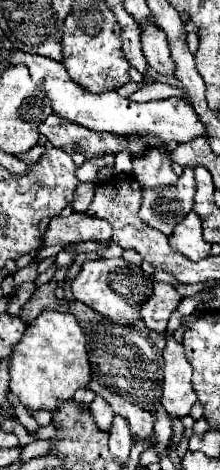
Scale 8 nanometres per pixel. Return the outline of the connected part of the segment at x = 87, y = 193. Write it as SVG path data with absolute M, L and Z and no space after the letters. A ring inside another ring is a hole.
M78 184L72 198L72 208L76 212L88 212L92 198L94 198L94 184Z

